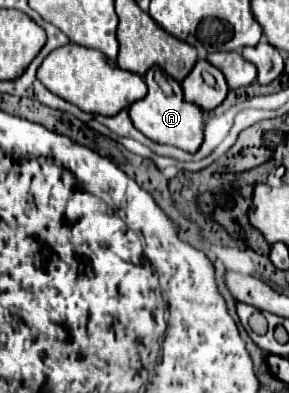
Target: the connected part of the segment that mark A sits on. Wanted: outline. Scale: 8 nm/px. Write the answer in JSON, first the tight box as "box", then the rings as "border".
{"box":[128,69,204,152],"border":[[[160,69],[155,72],[155,75],[152,70],[146,74],[146,84],[148,84],[148,94],[142,100],[134,102],[128,110],[134,126],[144,136],[148,136],[150,140],[154,140],[158,144],[168,144],[168,146],[176,146],[186,152],[196,152],[200,148],[200,144],[204,142],[204,112],[202,112],[202,108],[186,102],[182,96],[180,84],[176,84],[172,80],[169,83],[167,76]]]}

